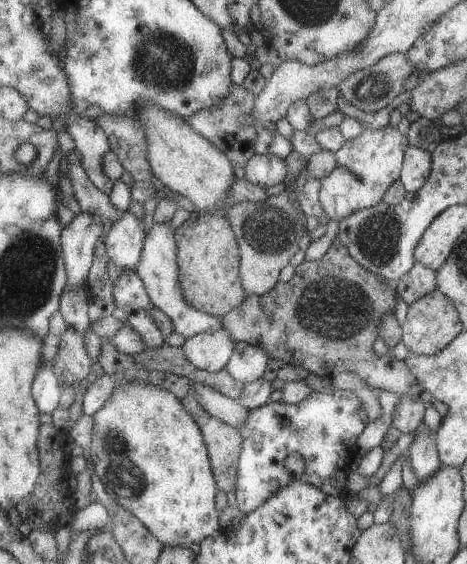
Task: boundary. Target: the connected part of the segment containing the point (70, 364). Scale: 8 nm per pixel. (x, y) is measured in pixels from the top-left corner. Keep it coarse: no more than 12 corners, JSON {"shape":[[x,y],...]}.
{"shape":[[67,328],[59,335],[57,365],[80,384],[91,370],[84,338]]}

